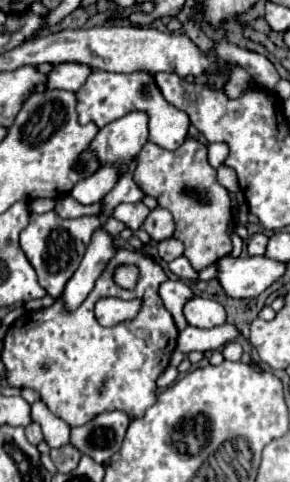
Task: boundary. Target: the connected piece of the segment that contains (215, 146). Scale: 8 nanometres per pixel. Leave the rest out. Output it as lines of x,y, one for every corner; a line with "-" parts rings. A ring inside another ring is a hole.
210,143
208,145
208,161
212,167
220,167
226,157
228,157
228,145
226,143

